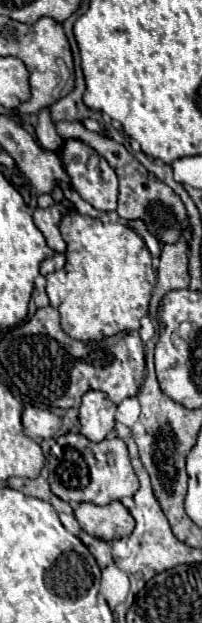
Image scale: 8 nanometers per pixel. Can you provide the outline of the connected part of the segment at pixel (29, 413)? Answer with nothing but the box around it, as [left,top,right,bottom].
[22,406,62,438]

